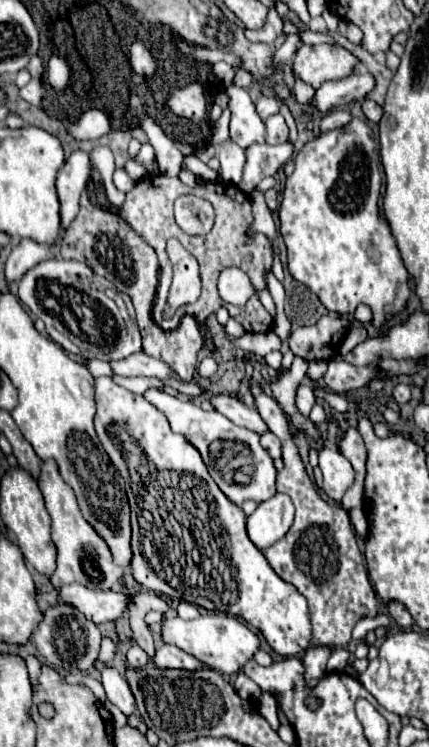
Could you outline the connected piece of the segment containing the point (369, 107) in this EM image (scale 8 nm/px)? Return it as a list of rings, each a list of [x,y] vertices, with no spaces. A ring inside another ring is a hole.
[[[362,101],[362,109],[364,109],[364,115],[372,123],[378,123],[382,119],[382,115],[384,115],[384,109],[378,103],[374,103],[374,101]]]

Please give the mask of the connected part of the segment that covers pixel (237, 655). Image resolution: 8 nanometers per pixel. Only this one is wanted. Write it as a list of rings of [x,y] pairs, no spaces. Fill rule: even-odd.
[[[224,613],[200,615],[190,621],[180,619],[178,615],[166,617],[162,621],[162,643],[176,645],[182,651],[204,661],[214,671],[226,673],[226,675],[238,673],[246,665],[246,661],[252,659],[252,655],[258,651],[258,645],[260,645],[256,633],[252,633],[240,619]]]

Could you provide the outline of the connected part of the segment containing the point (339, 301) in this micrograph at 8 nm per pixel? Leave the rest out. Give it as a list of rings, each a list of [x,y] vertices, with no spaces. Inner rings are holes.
[[[352,119],[346,127],[342,129],[334,129],[334,131],[326,131],[324,135],[320,135],[318,139],[306,143],[302,147],[302,151],[298,153],[296,157],[296,163],[294,163],[294,171],[292,175],[286,179],[286,189],[284,189],[284,199],[282,199],[282,205],[280,205],[280,221],[282,221],[282,227],[280,227],[280,233],[284,237],[284,243],[286,243],[286,249],[288,249],[288,269],[292,273],[292,277],[300,283],[304,283],[312,293],[318,295],[318,299],[324,303],[324,307],[332,313],[338,313],[338,315],[350,315],[354,313],[356,305],[358,303],[366,303],[374,317],[374,325],[376,327],[382,327],[386,319],[390,319],[392,315],[400,313],[408,301],[408,295],[410,295],[410,287],[408,287],[408,271],[402,263],[402,257],[400,257],[400,251],[396,247],[396,241],[390,233],[390,225],[386,221],[386,217],[380,215],[380,189],[382,189],[382,173],[380,173],[380,155],[378,155],[378,139],[376,135],[370,131],[370,127],[362,121],[362,119]]]

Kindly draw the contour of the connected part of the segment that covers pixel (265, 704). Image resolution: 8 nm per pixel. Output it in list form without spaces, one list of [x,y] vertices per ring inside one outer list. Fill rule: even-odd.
[[[263,693],[259,699],[258,710],[260,714],[270,723],[272,729],[277,731],[280,726],[280,722],[275,697],[270,693]]]

